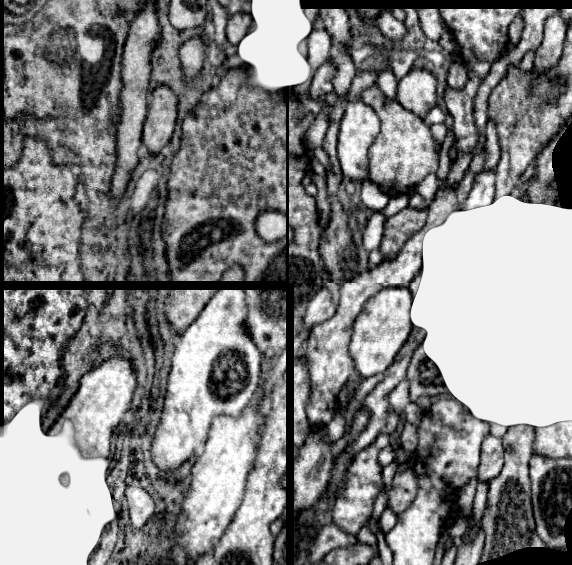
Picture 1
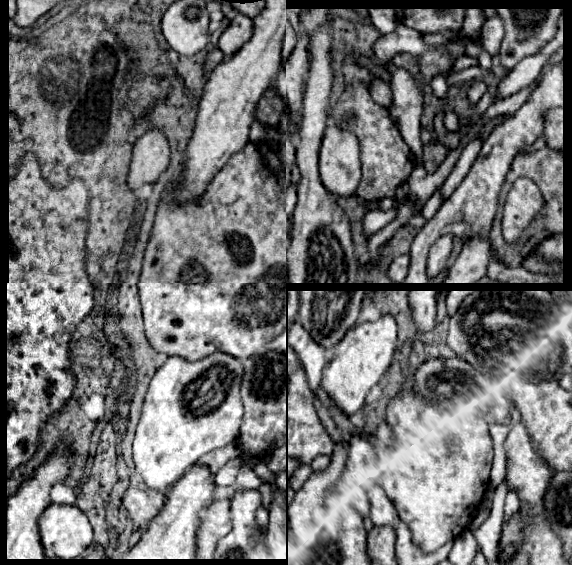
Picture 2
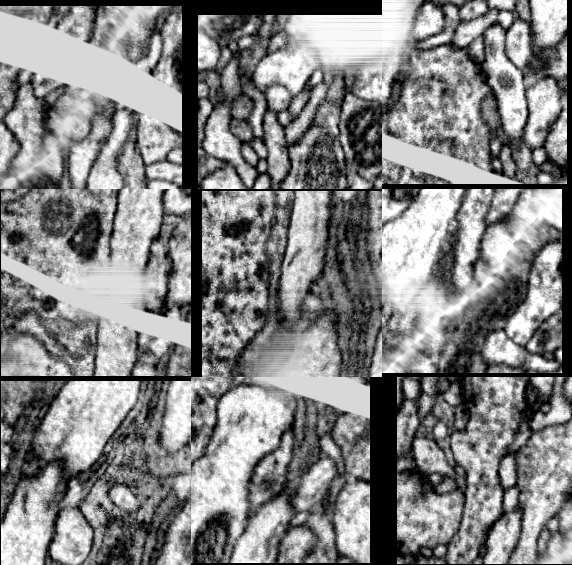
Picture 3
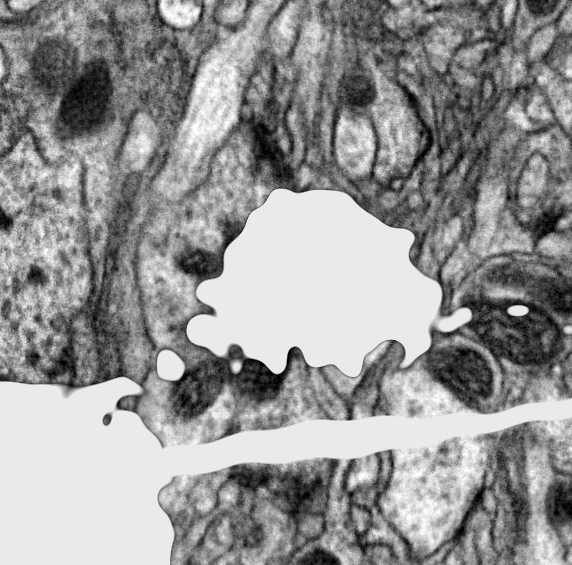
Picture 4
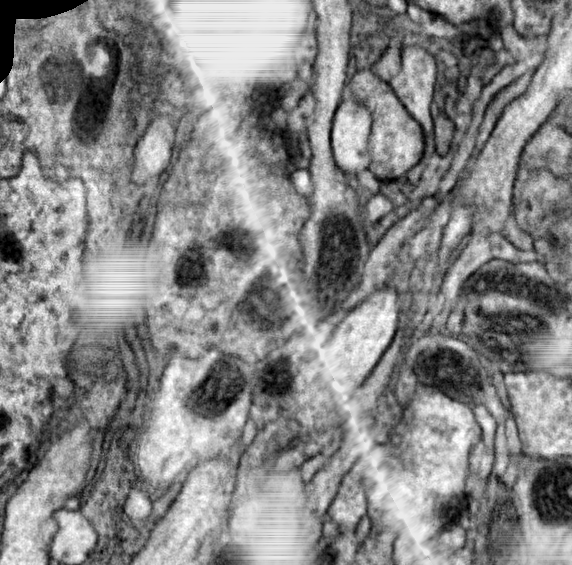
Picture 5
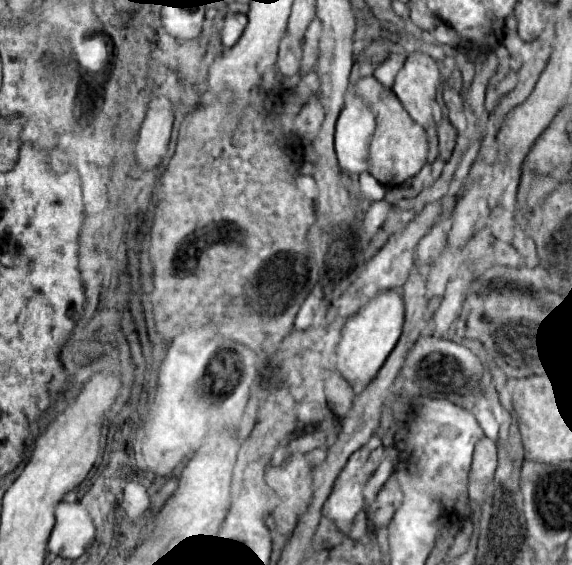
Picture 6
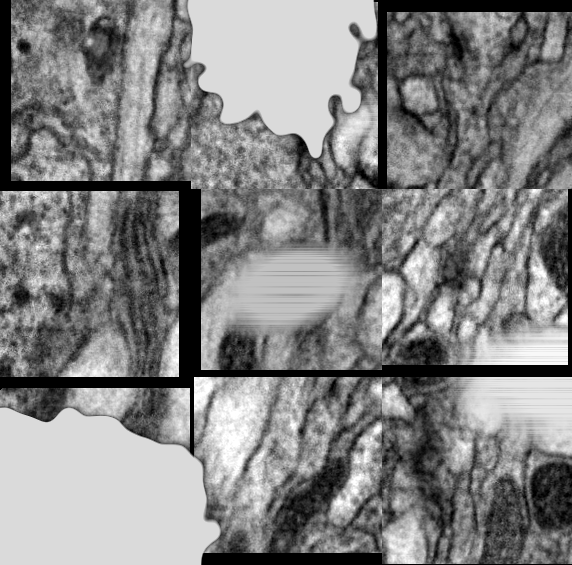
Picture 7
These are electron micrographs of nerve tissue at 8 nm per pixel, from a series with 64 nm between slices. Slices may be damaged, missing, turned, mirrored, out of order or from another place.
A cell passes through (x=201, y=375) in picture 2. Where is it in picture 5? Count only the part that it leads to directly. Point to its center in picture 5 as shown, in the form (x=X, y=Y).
(x=200, y=408)

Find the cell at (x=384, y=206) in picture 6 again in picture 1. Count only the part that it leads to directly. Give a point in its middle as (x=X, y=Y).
(x=372, y=240)

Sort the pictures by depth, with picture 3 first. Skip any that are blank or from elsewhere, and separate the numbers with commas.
3, 7, 1, 6, 5, 2, 4

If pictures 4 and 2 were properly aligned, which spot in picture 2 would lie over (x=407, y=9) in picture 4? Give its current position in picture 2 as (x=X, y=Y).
(x=393, y=33)

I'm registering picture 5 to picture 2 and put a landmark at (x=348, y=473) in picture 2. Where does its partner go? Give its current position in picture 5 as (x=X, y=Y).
(x=356, y=462)

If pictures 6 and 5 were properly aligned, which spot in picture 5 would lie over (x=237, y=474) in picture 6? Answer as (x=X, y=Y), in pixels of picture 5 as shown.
(x=240, y=480)

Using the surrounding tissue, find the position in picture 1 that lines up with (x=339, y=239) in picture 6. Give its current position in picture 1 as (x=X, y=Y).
(x=342, y=247)

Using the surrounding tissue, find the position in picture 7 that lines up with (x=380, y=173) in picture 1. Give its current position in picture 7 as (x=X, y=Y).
(x=373, y=167)

